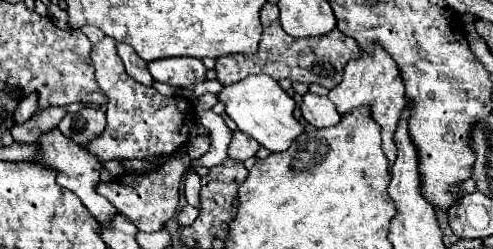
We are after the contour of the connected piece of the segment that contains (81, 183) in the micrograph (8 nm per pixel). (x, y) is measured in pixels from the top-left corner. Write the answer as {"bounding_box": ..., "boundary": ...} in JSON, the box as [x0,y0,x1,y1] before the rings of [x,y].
{"bounding_box":[35,129,117,227],"boundary":[[[53,129],[53,133],[45,133],[43,137],[39,137],[39,143],[41,143],[41,155],[35,159],[37,163],[47,163],[51,165],[53,169],[57,169],[57,183],[69,191],[73,191],[81,201],[83,205],[95,215],[95,219],[103,225],[103,227],[109,227],[113,217],[117,215],[117,209],[97,193],[97,185],[99,185],[99,173],[101,173],[101,163],[91,155],[87,153],[83,147],[79,147],[77,143],[73,143],[71,139],[63,137],[57,129]]]}

